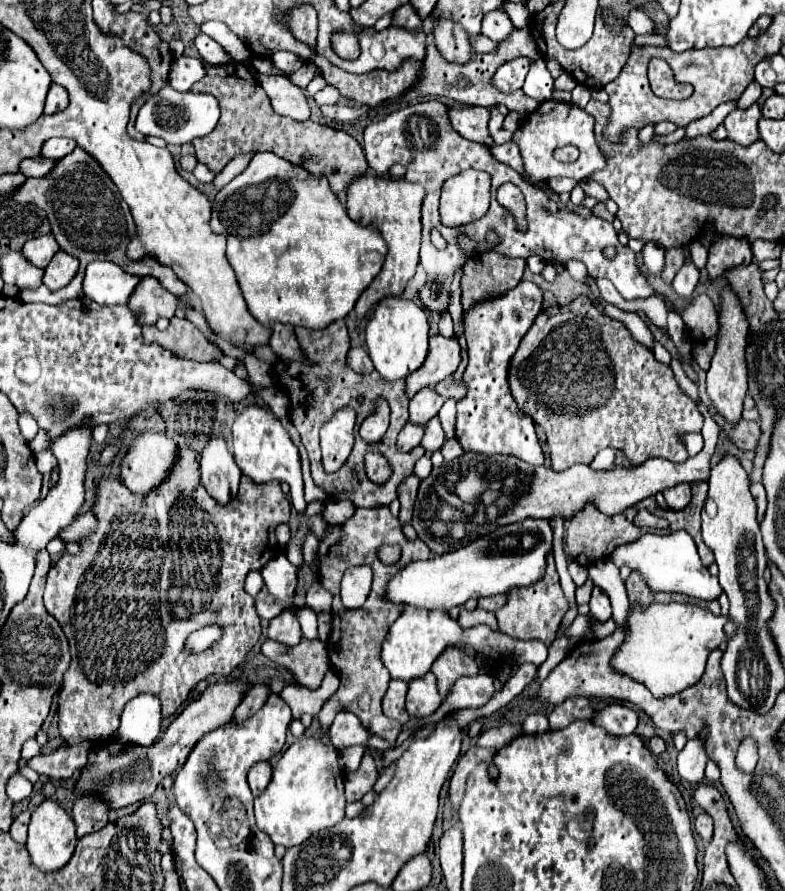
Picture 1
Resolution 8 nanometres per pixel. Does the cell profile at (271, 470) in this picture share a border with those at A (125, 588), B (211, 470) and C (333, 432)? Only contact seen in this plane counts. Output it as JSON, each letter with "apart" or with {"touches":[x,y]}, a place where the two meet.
{"A":{"touches":[258,482]},"B":{"touches":[234,458]},"C":"apart"}

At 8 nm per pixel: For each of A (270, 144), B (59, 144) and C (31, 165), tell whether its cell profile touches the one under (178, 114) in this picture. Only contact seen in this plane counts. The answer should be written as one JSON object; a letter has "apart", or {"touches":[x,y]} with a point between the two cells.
{"A":{"touches":[218,107]},"B":"apart","C":"apart"}

